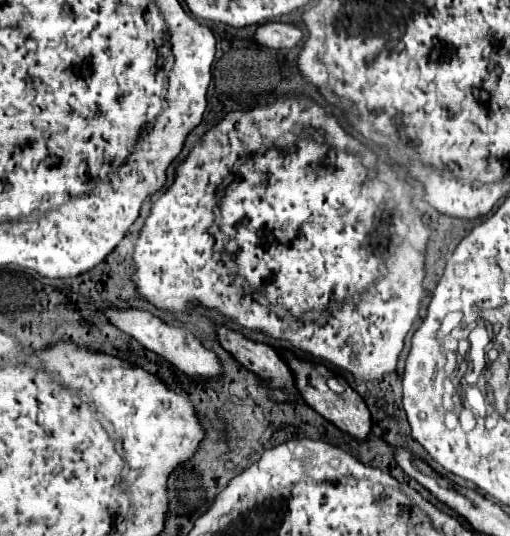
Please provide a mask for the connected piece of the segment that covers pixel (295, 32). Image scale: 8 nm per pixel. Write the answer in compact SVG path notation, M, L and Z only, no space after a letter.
M267 22L259 26L255 34L255 40L267 48L293 48L301 42L301 38L301 28L285 22Z

